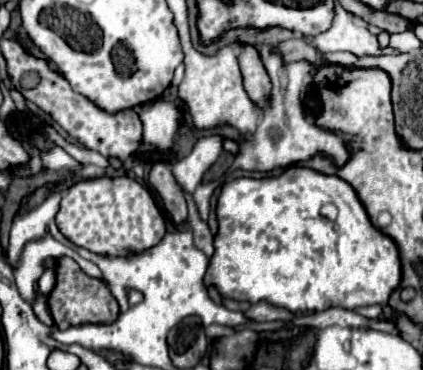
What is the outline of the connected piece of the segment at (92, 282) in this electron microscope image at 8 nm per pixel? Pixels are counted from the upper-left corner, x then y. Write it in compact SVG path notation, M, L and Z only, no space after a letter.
M60 257L56 261L56 285L52 293L48 295L48 307L52 313L52 319L58 329L68 329L68 327L78 327L86 323L114 323L118 319L118 301L112 297L110 289L106 287L104 281L94 279L86 275L74 259L70 257Z

